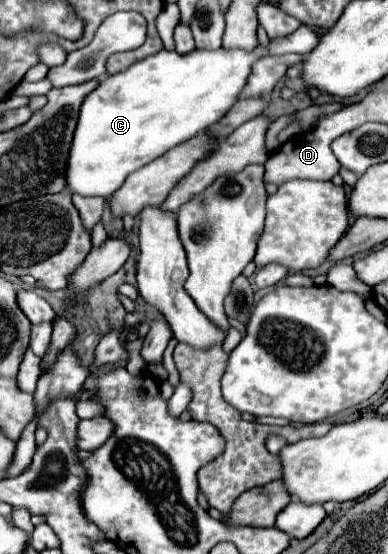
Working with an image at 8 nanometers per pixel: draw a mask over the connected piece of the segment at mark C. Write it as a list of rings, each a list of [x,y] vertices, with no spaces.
[[[300,26],[290,36],[270,42],[266,48],[258,46],[252,52],[220,48],[220,50],[194,50],[186,56],[180,56],[178,52],[160,50],[158,54],[134,62],[124,72],[106,76],[98,84],[98,88],[82,102],[80,120],[70,144],[70,158],[66,160],[66,190],[70,194],[80,194],[80,196],[108,198],[114,190],[122,186],[128,174],[152,162],[154,158],[162,156],[166,150],[182,144],[184,140],[190,140],[192,136],[204,132],[208,126],[216,124],[236,102],[250,74],[250,66],[258,58],[266,54],[286,54],[286,52],[308,54],[316,44],[318,44],[316,32],[308,26]]]

